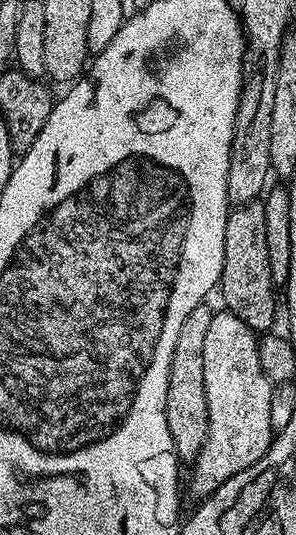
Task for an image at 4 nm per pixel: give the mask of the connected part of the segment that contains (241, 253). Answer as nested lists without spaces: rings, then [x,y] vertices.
[[[262,200],[234,206],[225,227],[225,263],[218,288],[223,289],[226,312],[237,315],[250,329],[267,331],[275,321],[277,286],[270,278],[268,248],[265,243],[265,211]]]

